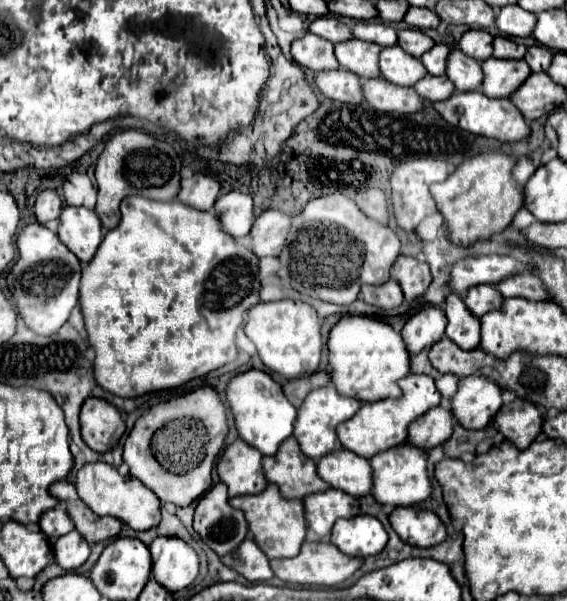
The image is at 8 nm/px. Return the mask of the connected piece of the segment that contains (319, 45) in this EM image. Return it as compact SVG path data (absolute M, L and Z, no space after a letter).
M308 32L304 38L300 38L292 44L292 56L300 66L310 68L314 72L340 68L336 56L334 56L334 46L312 32Z

